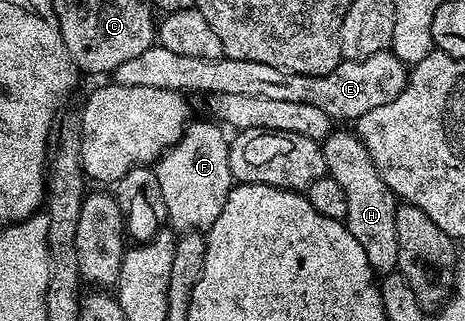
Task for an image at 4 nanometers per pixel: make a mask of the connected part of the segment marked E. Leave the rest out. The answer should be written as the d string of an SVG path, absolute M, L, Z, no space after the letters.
M156 42L143 54L128 59L111 73L112 83L123 86L155 86L155 90L175 90L182 94L203 92L206 97L245 94L275 98L276 101L307 102L308 105L319 106L333 122L356 122L360 116L367 114L367 110L375 110L375 106L384 106L391 102L391 98L399 98L405 89L406 79L407 65L391 50L372 54L362 60L342 59L331 74L308 76L275 70L275 66L267 66L264 62L247 62L226 55L219 60L187 58L183 54L174 54Z

